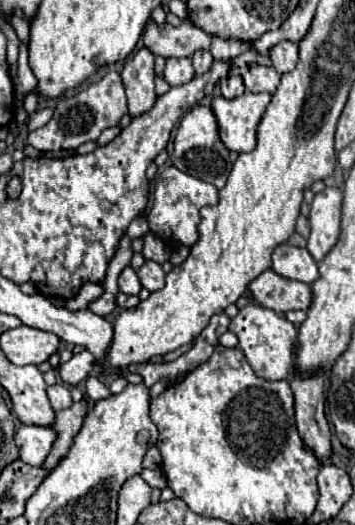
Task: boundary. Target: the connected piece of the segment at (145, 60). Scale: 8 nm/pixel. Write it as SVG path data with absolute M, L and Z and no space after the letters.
M138 49L122 69L122 83L128 97L128 111L138 117L150 111L156 103L154 91L154 55L150 49Z

